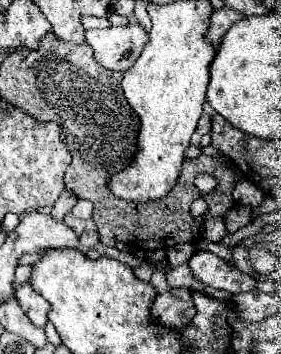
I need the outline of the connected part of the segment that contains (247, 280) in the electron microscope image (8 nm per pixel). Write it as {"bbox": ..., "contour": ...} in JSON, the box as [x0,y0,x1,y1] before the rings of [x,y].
{"bbox":[188,250,256,294],"contour":[[[208,250],[196,252],[188,264],[192,268],[192,274],[212,288],[220,288],[230,294],[256,290],[256,280],[250,274],[244,274]]]}

